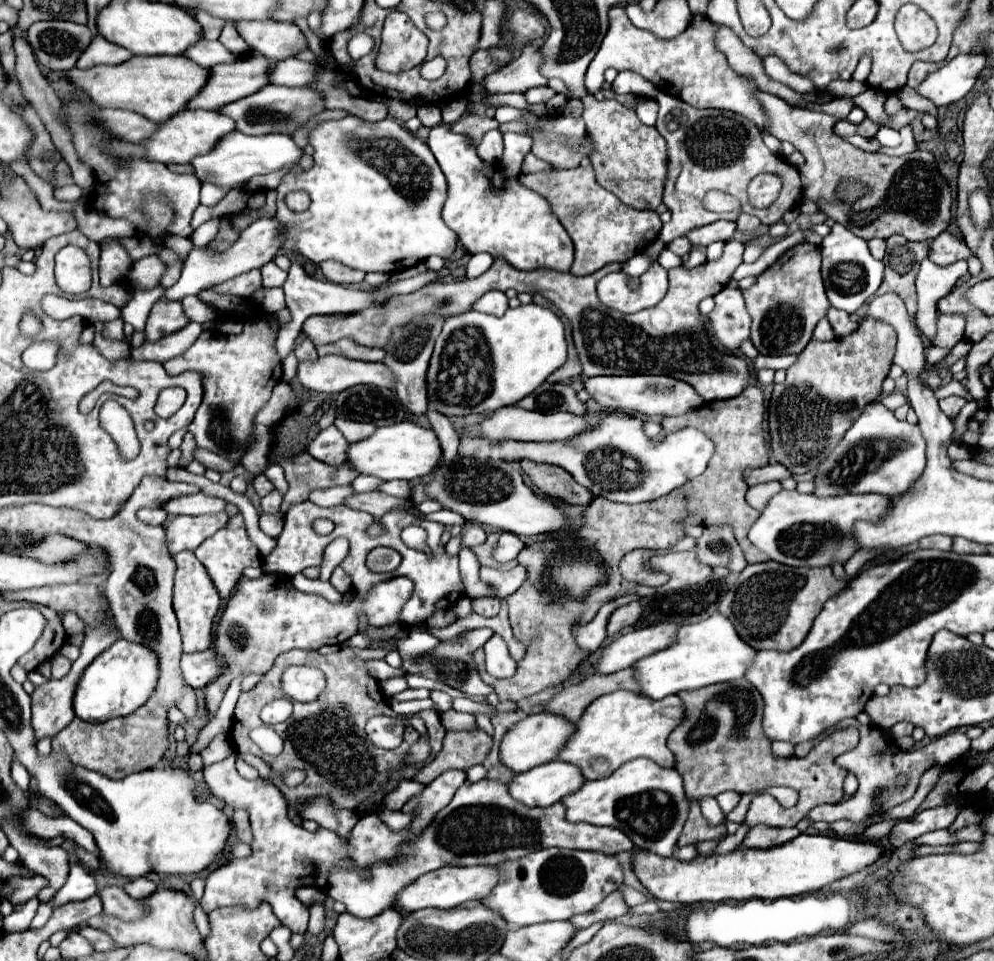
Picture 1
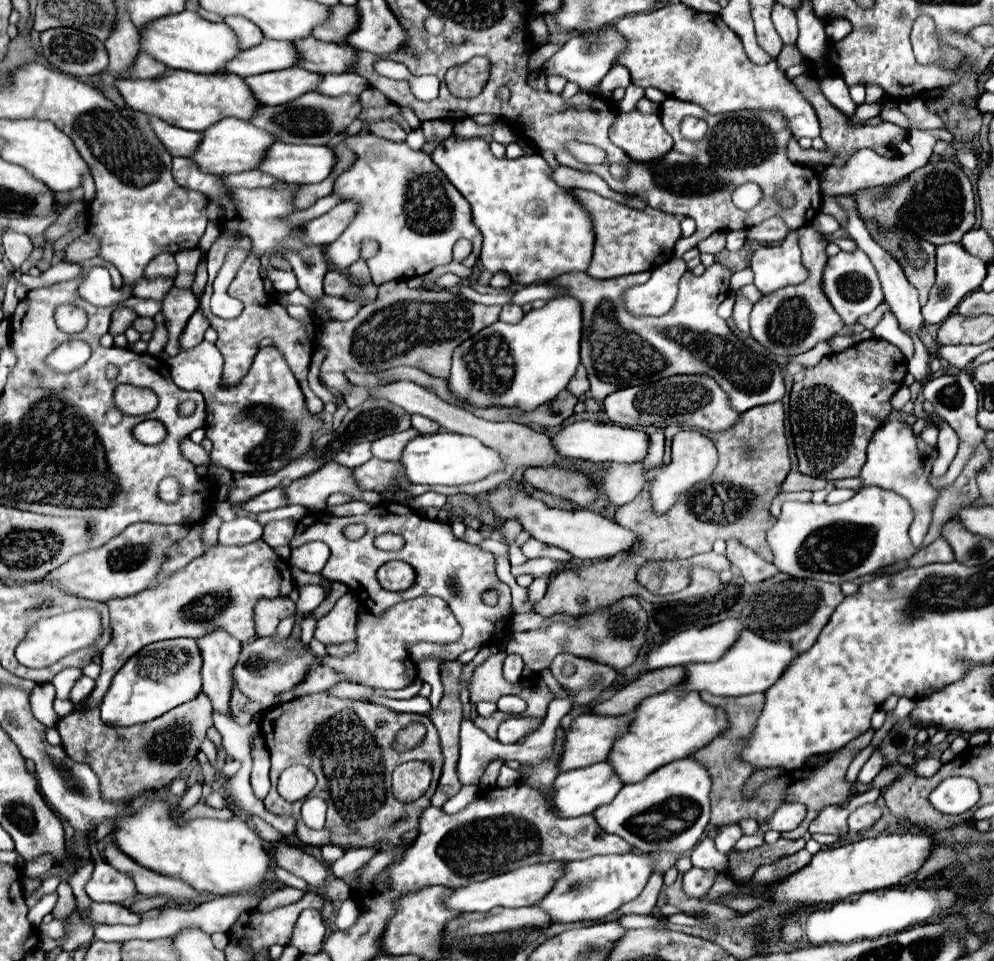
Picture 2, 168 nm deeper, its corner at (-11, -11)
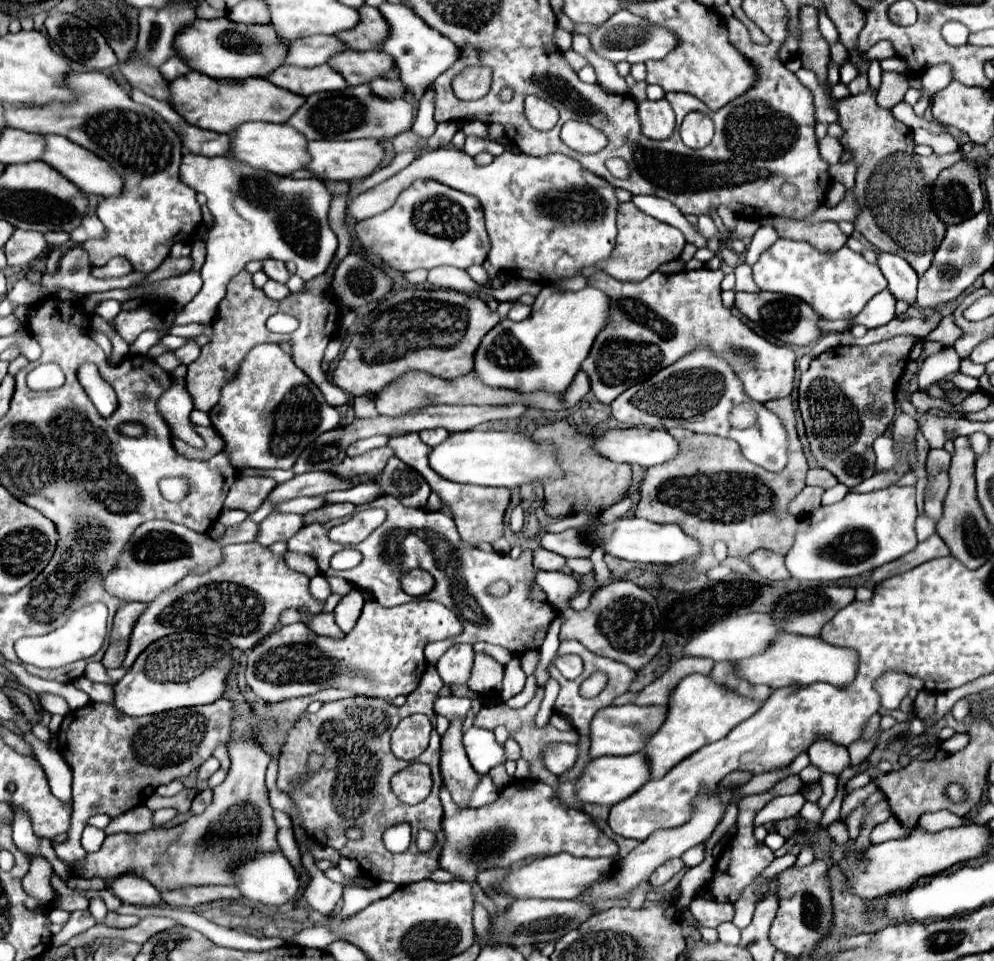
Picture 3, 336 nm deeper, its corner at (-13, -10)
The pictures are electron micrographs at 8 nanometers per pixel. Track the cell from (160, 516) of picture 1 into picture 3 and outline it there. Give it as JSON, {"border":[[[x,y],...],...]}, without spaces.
{"border":[[[146,521],[132,533],[128,545],[118,555],[112,571],[102,575],[104,589],[122,601],[148,603],[164,589],[178,583],[192,571],[206,571],[222,557],[222,549],[208,535],[196,533],[172,521]]]}

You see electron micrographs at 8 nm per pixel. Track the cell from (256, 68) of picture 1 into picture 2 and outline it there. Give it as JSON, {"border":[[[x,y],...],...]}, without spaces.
{"border":[[[296,66],[288,70],[276,70],[276,72],[264,72],[246,78],[250,84],[256,100],[264,106],[278,106],[286,104],[310,90],[314,90],[322,82],[322,74],[306,74],[308,70]]]}

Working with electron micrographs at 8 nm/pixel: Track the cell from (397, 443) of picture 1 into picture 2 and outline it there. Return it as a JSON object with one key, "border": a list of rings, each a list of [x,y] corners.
{"border":[[[436,432],[430,436],[416,436],[402,454],[400,464],[404,466],[406,476],[414,484],[446,484],[446,486],[460,486],[484,480],[494,472],[502,472],[506,468],[500,454],[488,446],[484,446],[478,438],[452,434],[452,432]]]}

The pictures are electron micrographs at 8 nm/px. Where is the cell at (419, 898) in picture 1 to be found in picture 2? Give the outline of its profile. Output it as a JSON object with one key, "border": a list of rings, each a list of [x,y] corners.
{"border":[[[544,862],[544,864],[522,866],[514,872],[490,876],[490,880],[484,882],[474,882],[462,888],[454,888],[454,894],[446,900],[446,906],[462,912],[488,912],[496,906],[506,906],[506,908],[534,906],[552,890],[552,886],[562,874],[566,874],[566,862]]]}

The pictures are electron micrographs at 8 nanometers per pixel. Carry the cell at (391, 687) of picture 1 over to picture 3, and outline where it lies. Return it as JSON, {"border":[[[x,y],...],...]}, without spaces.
{"border":[[[422,599],[396,607],[380,607],[366,601],[356,627],[344,639],[320,637],[302,623],[280,627],[260,641],[246,661],[246,683],[264,701],[314,695],[322,689],[342,687],[358,695],[392,701],[396,695],[410,695],[426,669],[424,647],[432,641],[460,635],[460,619],[442,603]]]}

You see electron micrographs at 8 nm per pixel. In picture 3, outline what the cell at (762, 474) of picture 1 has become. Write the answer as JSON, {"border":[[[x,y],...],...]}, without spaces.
{"border":[[[820,467],[810,469],[808,475],[806,475],[806,485],[818,485],[818,487],[822,487],[822,489],[828,489],[828,487],[834,487],[836,483],[838,483],[836,477],[834,477],[830,471],[820,469]]]}

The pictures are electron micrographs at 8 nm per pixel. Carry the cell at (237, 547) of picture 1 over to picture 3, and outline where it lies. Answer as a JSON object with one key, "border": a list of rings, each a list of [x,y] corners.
{"border":[[[260,543],[228,545],[224,547],[224,559],[216,567],[180,579],[180,583],[168,587],[168,591],[162,591],[162,595],[146,605],[132,629],[122,667],[132,667],[136,657],[156,639],[180,631],[216,635],[226,639],[234,649],[252,649],[278,627],[278,617],[284,609],[308,607],[312,613],[322,611],[324,603],[312,599],[308,581],[306,575],[286,565],[284,555],[276,555]]]}

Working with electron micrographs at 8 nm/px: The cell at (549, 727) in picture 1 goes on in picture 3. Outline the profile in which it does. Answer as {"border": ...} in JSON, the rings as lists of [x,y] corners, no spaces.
{"border":[[[622,705],[622,707],[604,707],[600,709],[592,723],[590,723],[590,757],[602,755],[632,755],[640,751],[652,733],[664,723],[666,707],[636,707],[636,705]]]}

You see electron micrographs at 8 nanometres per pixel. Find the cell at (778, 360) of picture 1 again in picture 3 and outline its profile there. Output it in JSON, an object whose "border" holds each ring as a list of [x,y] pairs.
{"border":[[[938,313],[932,315],[932,319],[892,319],[882,327],[868,329],[862,339],[856,339],[850,331],[844,331],[840,345],[872,345],[884,339],[892,339],[896,335],[914,335],[918,339],[924,339],[938,325],[938,321],[940,321]]]}

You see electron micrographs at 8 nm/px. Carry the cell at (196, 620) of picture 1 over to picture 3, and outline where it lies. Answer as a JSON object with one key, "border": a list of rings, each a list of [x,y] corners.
{"border":[[[234,659],[232,671],[228,673],[228,683],[222,695],[222,699],[236,703],[236,715],[232,717],[232,739],[226,743],[232,765],[224,783],[214,789],[214,801],[210,803],[210,807],[202,815],[190,817],[186,823],[172,829],[150,829],[146,833],[136,833],[136,835],[132,833],[108,835],[100,851],[86,855],[86,861],[82,867],[84,877],[90,875],[90,877],[114,879],[122,873],[134,873],[148,880],[152,885],[156,885],[158,889],[176,889],[176,887],[188,887],[188,885],[234,885],[234,879],[228,873],[230,865],[234,865],[242,857],[248,857],[252,851],[278,851],[276,823],[272,817],[272,807],[268,805],[266,785],[264,785],[264,775],[270,763],[270,755],[266,755],[260,743],[256,743],[256,739],[248,735],[248,723],[252,723],[252,719],[248,719],[248,707],[238,689],[238,681],[236,681],[238,667],[240,663],[238,659]]]}

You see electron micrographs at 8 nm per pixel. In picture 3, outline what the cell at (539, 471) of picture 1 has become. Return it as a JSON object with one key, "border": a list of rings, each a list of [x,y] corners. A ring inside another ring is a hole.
{"border":[[[552,421],[546,425],[540,425],[532,439],[536,443],[552,443],[556,447],[556,461],[560,463],[560,469],[564,471],[564,477],[560,479],[540,479],[544,487],[544,499],[546,499],[546,513],[550,517],[566,517],[576,511],[592,511],[598,513],[606,507],[614,505],[624,491],[630,485],[632,471],[630,465],[618,465],[604,457],[600,457],[592,449],[592,437],[588,433],[578,433],[576,427],[572,427],[568,421]],[[624,479],[624,485],[622,485]]]}

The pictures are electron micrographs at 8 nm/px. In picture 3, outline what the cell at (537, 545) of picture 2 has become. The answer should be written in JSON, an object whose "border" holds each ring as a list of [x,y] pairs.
{"border":[[[566,529],[562,533],[542,533],[538,537],[542,549],[558,553],[562,557],[590,557],[594,546],[580,537],[580,529]]]}

